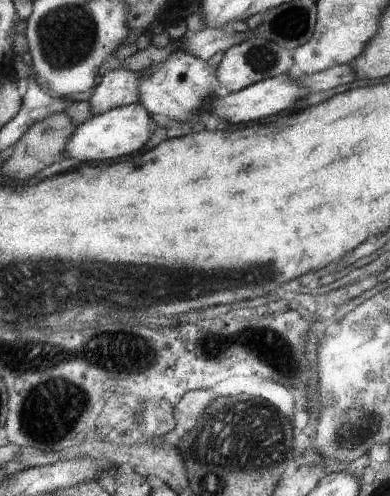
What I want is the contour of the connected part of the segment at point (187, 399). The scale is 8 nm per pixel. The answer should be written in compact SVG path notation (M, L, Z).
M206 388L187 392L175 406L175 425L183 428L185 432L193 428L197 418L203 414L203 410L209 406L209 402L215 396Z

